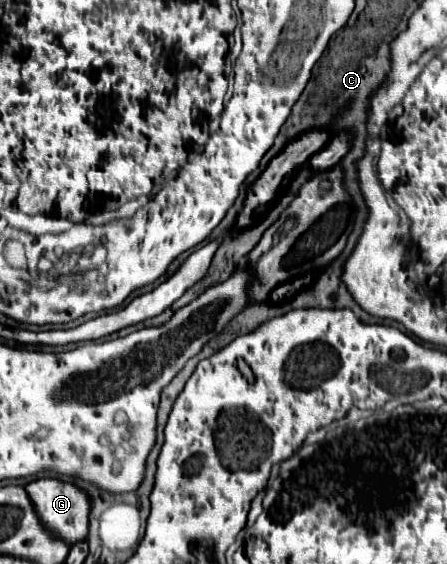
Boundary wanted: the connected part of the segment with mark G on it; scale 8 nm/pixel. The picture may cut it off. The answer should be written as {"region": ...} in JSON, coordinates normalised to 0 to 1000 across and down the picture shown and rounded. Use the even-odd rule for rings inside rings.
{"region":[[[87,848],[74,851],[56,862],[56,869],[65,872],[65,883],[78,897],[78,908],[87,911],[92,926],[128,950],[150,957],[154,965],[181,961],[195,954],[195,933],[199,933],[199,908],[204,908],[204,887],[199,879],[168,858],[159,855],[141,855],[128,848]]]}

